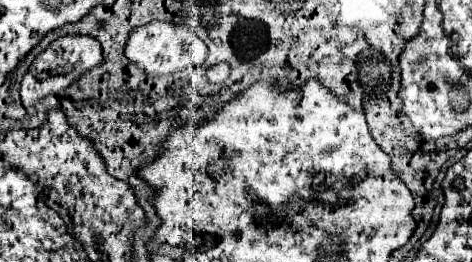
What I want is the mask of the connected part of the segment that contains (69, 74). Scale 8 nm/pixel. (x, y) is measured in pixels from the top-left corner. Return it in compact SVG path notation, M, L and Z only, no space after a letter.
M62 36L62 38L56 38L44 52L40 52L34 58L28 72L22 78L20 96L22 96L24 108L30 114L36 114L36 108L34 108L36 100L48 96L48 94L62 92L68 84L76 82L82 72L101 65L103 62L102 48L96 39L90 38L90 36Z

